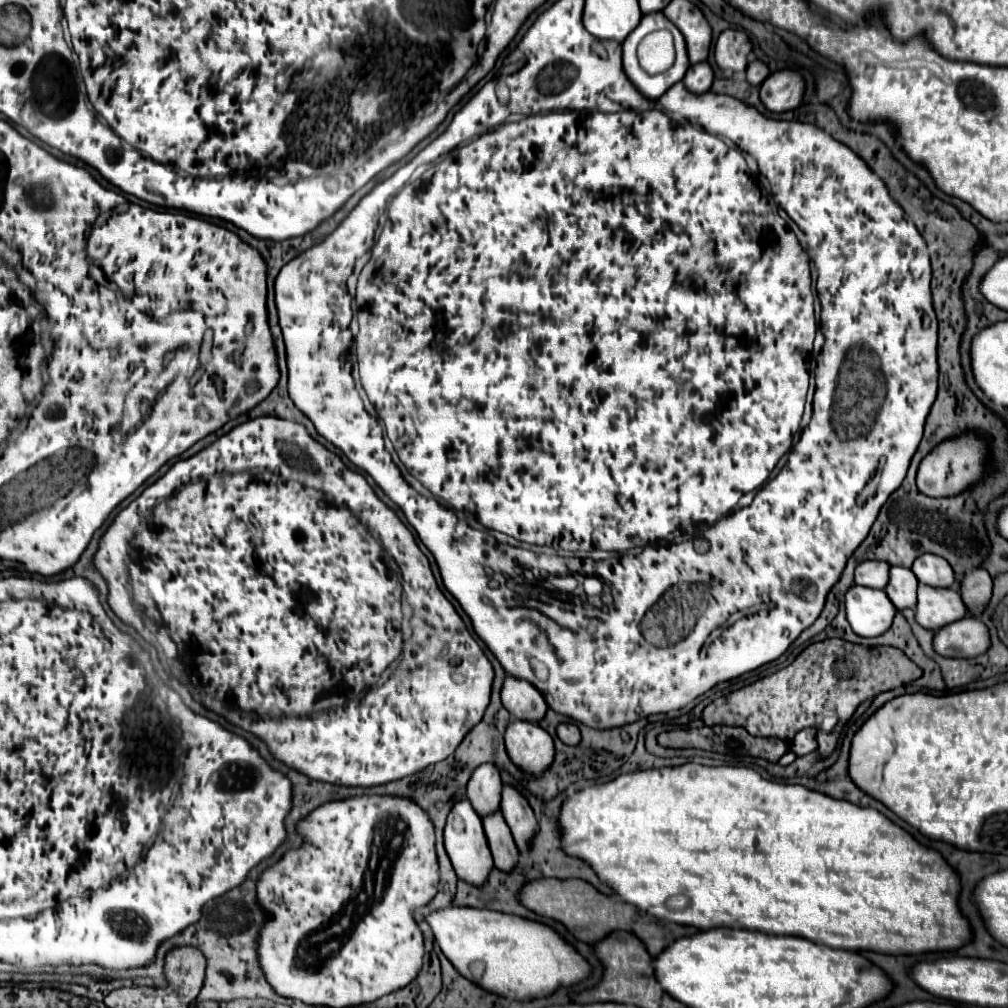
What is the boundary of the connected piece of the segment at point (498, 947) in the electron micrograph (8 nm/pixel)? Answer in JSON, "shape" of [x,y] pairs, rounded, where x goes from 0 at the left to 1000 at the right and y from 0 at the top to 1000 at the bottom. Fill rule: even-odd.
{"shape":[[[442,900],[438,904],[431,904],[425,910],[425,916],[438,945],[458,969],[508,993],[544,989],[552,981],[571,977],[587,965],[585,955],[565,936],[562,936],[556,926],[546,918],[528,912],[484,902]]]}

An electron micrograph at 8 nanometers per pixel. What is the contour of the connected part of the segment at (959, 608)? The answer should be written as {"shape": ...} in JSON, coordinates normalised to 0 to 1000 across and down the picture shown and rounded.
{"shape":[[[911,582],[911,600],[909,600],[909,616],[919,624],[935,624],[940,618],[952,616],[958,612],[958,600],[948,584],[933,584],[933,582]]]}

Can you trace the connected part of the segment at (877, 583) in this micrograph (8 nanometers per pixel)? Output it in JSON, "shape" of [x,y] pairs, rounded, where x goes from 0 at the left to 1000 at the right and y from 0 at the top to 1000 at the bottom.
{"shape":[[[855,557],[849,563],[849,578],[865,584],[879,584],[883,574],[883,559],[879,557]]]}

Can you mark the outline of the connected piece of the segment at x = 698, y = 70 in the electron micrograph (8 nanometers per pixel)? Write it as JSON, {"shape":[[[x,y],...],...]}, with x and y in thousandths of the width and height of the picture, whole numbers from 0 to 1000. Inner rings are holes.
{"shape":[[[696,61],[692,64],[685,64],[685,68],[679,74],[679,84],[681,88],[685,88],[687,92],[700,92],[704,90],[704,84],[708,80],[708,72],[702,61]]]}

